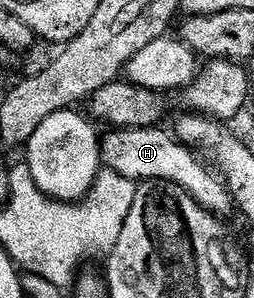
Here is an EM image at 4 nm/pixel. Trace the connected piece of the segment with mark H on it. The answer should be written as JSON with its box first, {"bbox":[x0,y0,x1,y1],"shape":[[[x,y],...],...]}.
{"bbox":[102,125,234,216],"shape":[[[157,125],[109,130],[109,135],[105,134],[102,139],[103,164],[107,170],[113,171],[122,178],[135,181],[156,179],[152,181],[157,184],[175,183],[213,215],[227,216],[227,211],[231,212],[234,207],[232,195],[227,186],[207,166],[204,168],[199,163],[201,160],[193,148],[181,143],[171,130],[163,131],[164,129],[163,126]]]}

